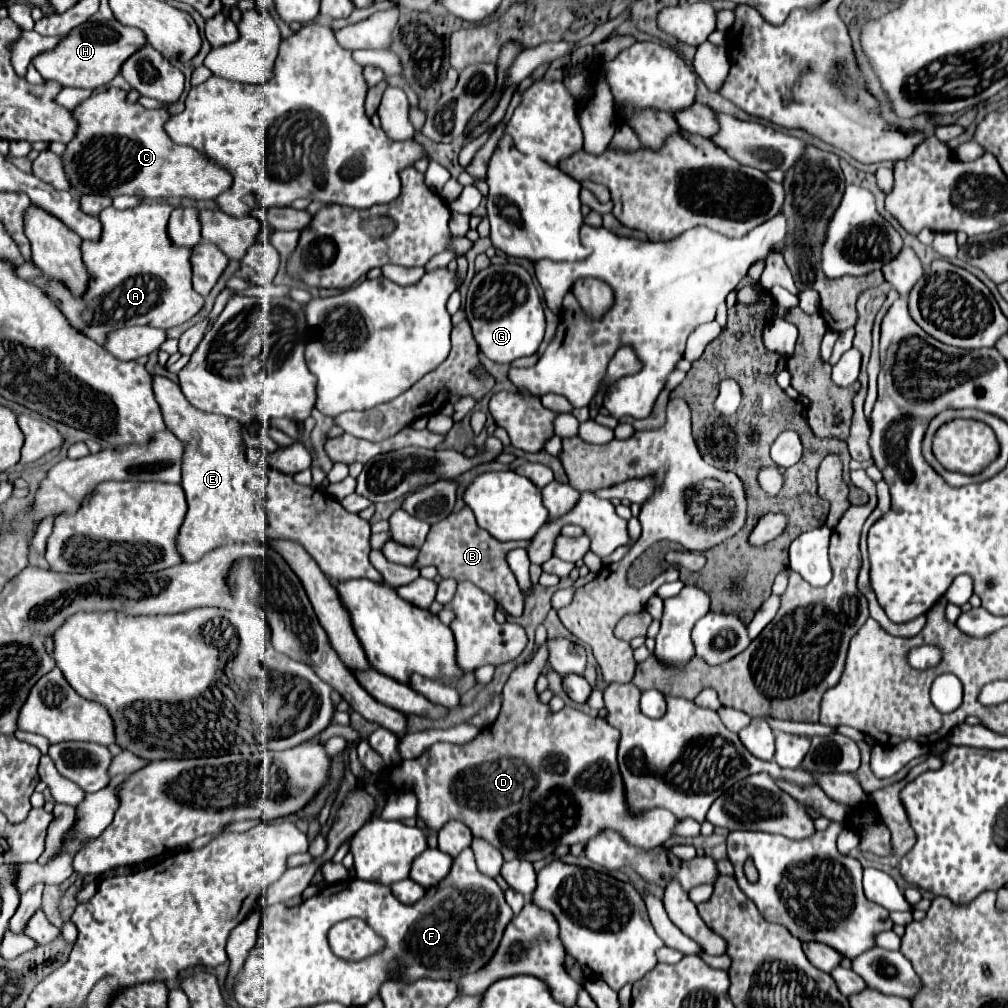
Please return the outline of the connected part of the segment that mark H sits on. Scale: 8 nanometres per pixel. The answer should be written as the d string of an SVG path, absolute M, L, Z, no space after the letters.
M87 20L81 26L73 28L55 48L37 54L31 60L31 64L37 68L37 72L45 80L55 80L61 86L95 90L95 88L107 86L115 78L115 74L119 74L121 64L133 52L137 52L145 42L147 40L143 32L135 28L127 28L117 20L107 20L107 22Z

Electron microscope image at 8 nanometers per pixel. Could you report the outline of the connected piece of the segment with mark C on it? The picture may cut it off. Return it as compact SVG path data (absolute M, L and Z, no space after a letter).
M109 86L103 92L93 92L87 100L83 100L75 110L73 118L77 122L77 132L71 142L65 144L65 152L61 156L61 164L71 184L71 192L75 196L85 194L101 194L115 198L119 194L143 196L143 198L191 198L191 200L213 200L221 192L231 186L231 174L213 162L205 160L197 150L187 146L177 146L165 132L165 124L169 120L169 112L165 108L147 110L141 104L127 102L127 92L121 88Z

